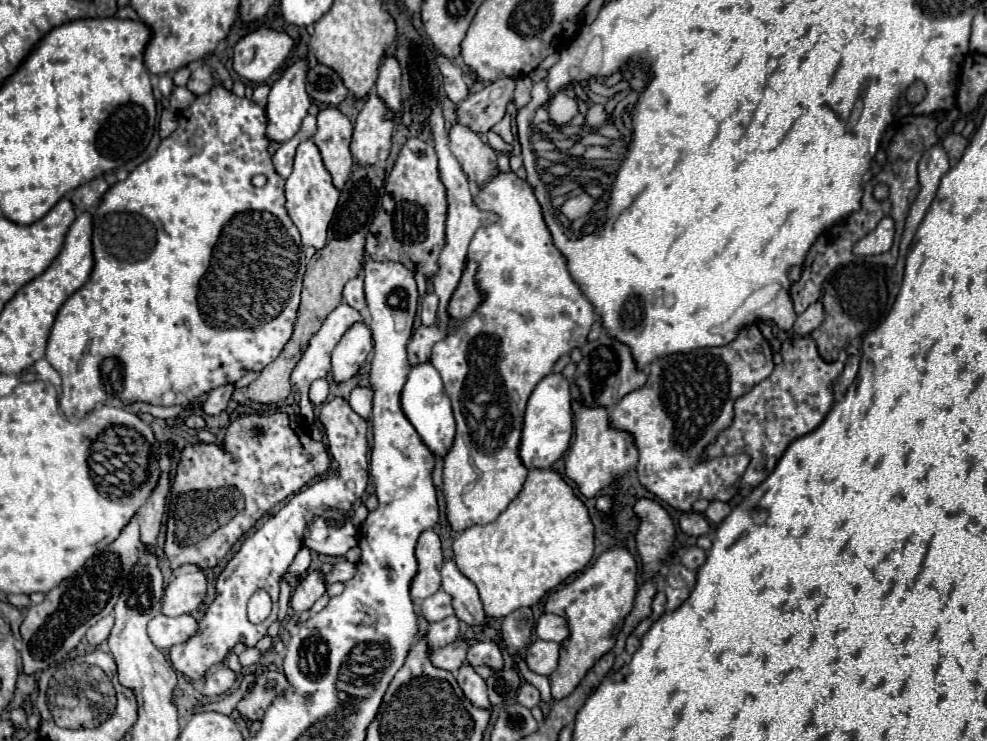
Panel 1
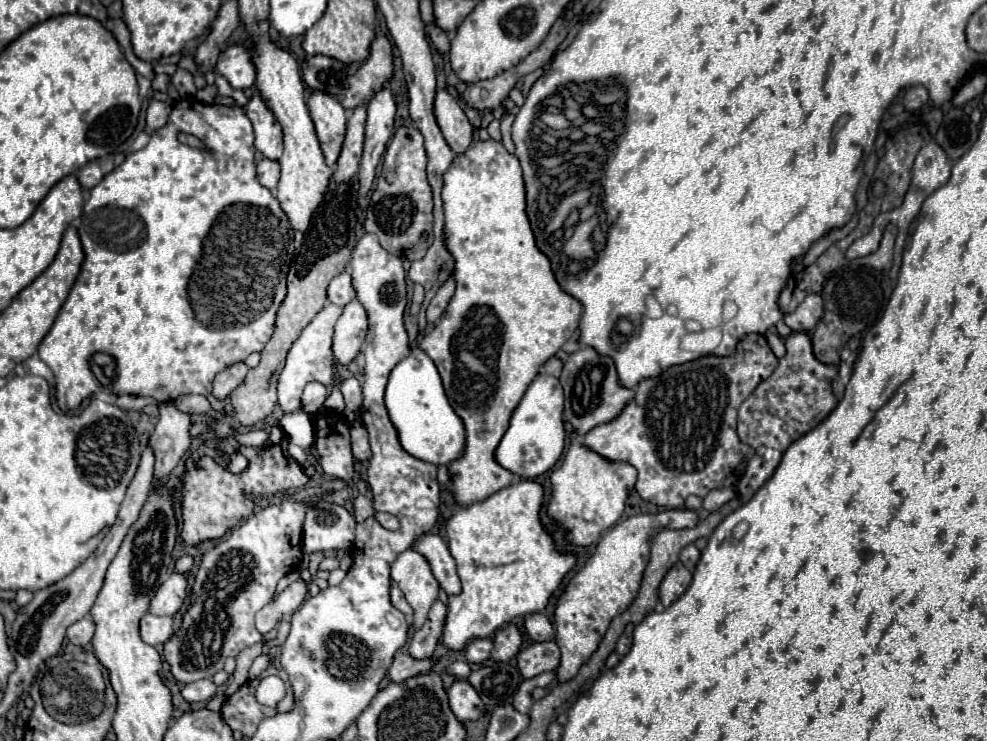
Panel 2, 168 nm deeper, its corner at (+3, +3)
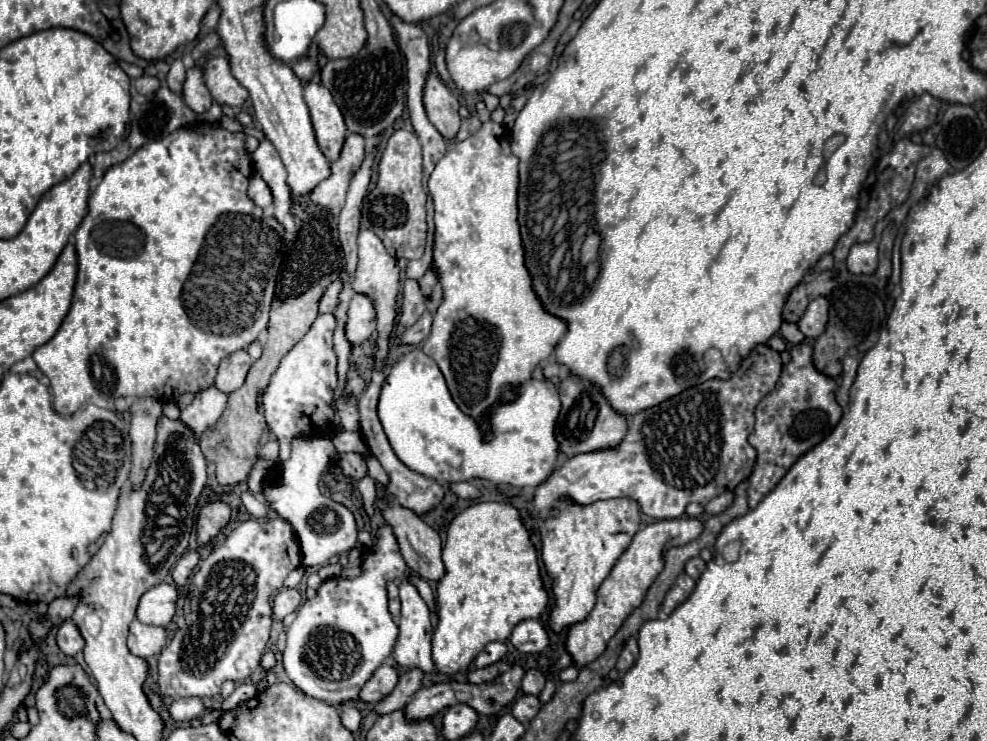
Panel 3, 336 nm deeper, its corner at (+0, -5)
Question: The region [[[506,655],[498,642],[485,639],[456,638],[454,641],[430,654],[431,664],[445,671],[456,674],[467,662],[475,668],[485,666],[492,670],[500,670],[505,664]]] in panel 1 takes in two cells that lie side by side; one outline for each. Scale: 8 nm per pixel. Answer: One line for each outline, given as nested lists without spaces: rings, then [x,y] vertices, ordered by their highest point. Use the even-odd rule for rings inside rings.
[[[456,638],[454,641],[430,654],[431,664],[445,671],[456,674],[458,669],[467,662],[467,650],[480,639]]]
[[[480,639],[467,650],[467,663],[475,668],[485,666],[492,670],[500,670],[505,664],[506,655],[498,642]]]

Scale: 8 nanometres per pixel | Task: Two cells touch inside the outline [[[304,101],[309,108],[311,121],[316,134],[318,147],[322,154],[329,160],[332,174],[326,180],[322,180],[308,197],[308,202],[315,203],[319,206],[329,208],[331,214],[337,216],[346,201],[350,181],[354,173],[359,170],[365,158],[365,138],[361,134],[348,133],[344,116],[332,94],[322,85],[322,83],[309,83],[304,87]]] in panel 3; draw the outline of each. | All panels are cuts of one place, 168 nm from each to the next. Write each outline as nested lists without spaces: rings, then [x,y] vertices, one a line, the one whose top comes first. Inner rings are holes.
[[[322,83],[307,84],[303,96],[310,111],[318,147],[329,163],[335,162],[340,157],[348,133],[344,116]]]
[[[347,133],[344,146],[335,162],[330,163],[332,174],[322,180],[308,197],[308,202],[329,208],[337,216],[346,201],[350,181],[365,158],[365,138],[361,134]]]

